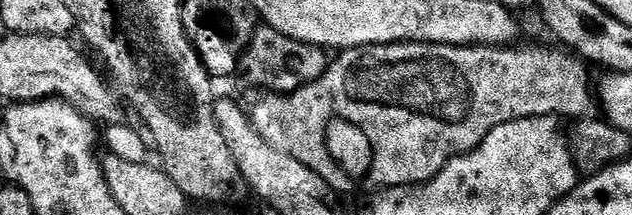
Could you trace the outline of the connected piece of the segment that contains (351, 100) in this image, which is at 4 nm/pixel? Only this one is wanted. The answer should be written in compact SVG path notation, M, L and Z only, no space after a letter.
M402 43L400 45L364 45L358 49L346 49L340 55L334 56L329 62L329 68L319 79L315 79L309 85L295 90L291 94L265 93L251 108L251 120L255 131L271 143L271 147L277 147L291 159L299 159L315 175L323 178L330 190L341 193L353 193L356 189L362 189L368 195L378 191L388 191L398 187L416 187L424 185L426 181L432 181L435 175L447 167L447 163L455 157L461 157L464 153L470 153L475 147L495 131L503 123L511 123L514 119L527 119L528 117L555 117L566 119L589 119L598 112L599 105L595 100L595 85L589 82L590 66L580 57L569 51L557 49L544 49L541 45L521 45L516 47L502 47L499 45L415 45Z

